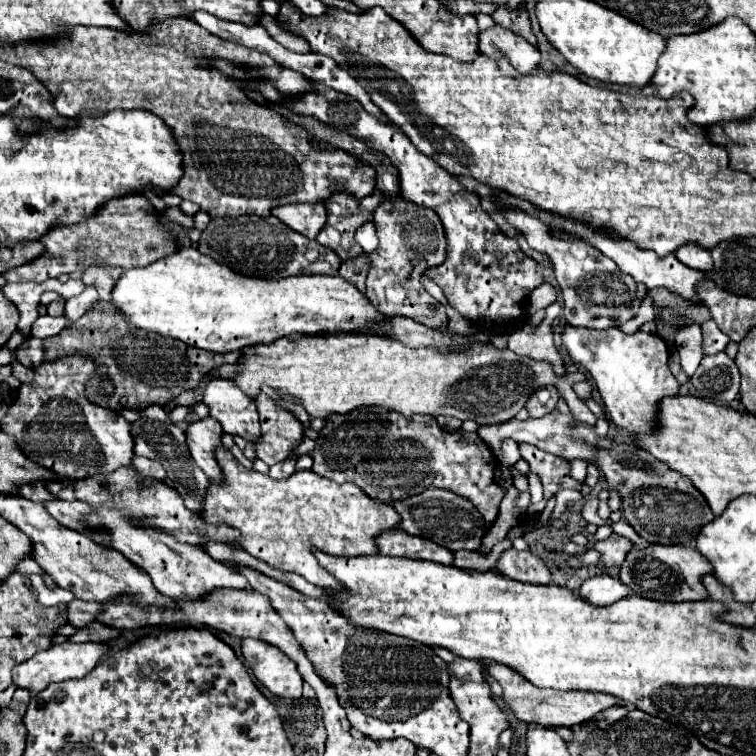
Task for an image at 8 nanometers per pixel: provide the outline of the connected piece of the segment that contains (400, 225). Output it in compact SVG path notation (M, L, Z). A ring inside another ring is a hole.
M382 201L374 211L374 225L380 243L372 253L368 253L371 267L366 279L366 297L372 301L374 307L380 307L386 315L392 317L408 317L412 321L424 323L424 315L430 315L426 327L438 329L448 325L448 313L442 303L438 303L420 283L422 273L428 267L440 265L446 259L446 237L438 215L432 209L416 207L412 203L412 217L400 213L394 201ZM418 209L422 213L418 213Z

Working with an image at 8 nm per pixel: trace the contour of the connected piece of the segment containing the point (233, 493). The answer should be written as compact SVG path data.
M218 449L216 459L226 481L222 485L210 485L202 511L208 523L224 523L238 529L242 533L238 543L244 551L276 569L298 573L312 585L330 591L344 589L340 581L316 563L314 549L342 557L372 555L378 553L374 539L400 523L400 515L392 505L370 499L354 483L338 485L314 471L298 471L284 481L276 481L254 469L242 467L228 449Z

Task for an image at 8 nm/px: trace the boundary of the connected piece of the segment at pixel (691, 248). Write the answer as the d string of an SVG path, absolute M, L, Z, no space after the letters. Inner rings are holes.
M692 243L680 247L674 255L676 255L684 265L694 267L694 269L698 269L698 271L704 271L704 269L710 269L710 267L712 267L710 251L698 247L698 245L692 245Z

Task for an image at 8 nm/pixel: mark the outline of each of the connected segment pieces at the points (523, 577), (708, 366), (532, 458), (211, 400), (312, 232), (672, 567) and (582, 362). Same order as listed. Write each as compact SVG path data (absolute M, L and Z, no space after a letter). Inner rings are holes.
M512 547L500 555L496 567L504 577L520 583L534 583L534 585L552 583L552 575L546 563L540 557L532 555L530 551L516 551Z
M726 353L704 357L690 381L702 399L718 405L728 405L740 389L738 367Z
M520 443L520 453L530 465L530 471L538 475L544 487L544 499L554 497L560 489L580 489L580 483L570 477L570 465L564 459L544 453L528 443Z
M230 379L210 381L202 403L208 407L208 415L222 423L224 433L238 435L248 443L256 443L260 439L256 405Z
M292 203L272 209L272 215L290 229L296 229L296 233L308 239L316 239L316 235L324 227L328 213L324 203Z
M650 545L644 551L632 549L626 555L626 561L622 563L620 571L622 583L628 585L636 595L668 603L710 599L706 587L702 585L704 575L712 575L712 565L708 565L708 559L696 549L684 545Z
M564 327L562 343L570 359L586 369L600 391L610 421L630 435L650 433L658 427L658 405L664 397L680 395L680 383L668 369L668 347L652 333L626 335L616 327L606 331Z

